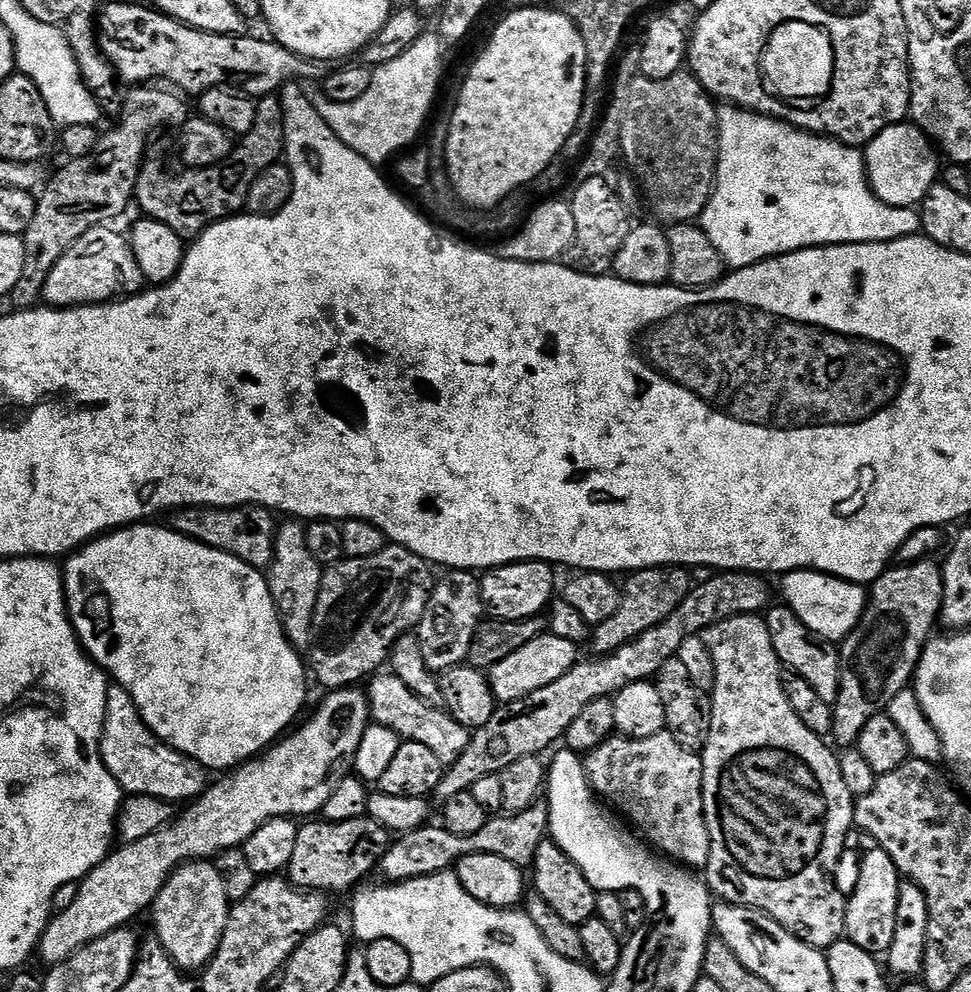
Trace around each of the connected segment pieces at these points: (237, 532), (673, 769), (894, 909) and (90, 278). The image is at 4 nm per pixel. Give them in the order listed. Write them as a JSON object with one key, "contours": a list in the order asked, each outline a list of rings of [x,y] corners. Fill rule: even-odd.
{"contours":[[[[257,504],[244,508],[182,508],[172,518],[171,527],[177,532],[214,550],[234,554],[234,558],[246,562],[246,566],[266,570],[272,564],[278,520],[269,509],[259,508]]],[[[667,730],[641,740],[616,734],[599,744],[593,752],[587,753],[584,770],[588,773],[588,783],[592,785],[597,797],[611,805],[633,829],[638,830],[639,835],[657,853],[692,870],[707,869],[710,858],[710,830],[704,817],[704,762],[697,753],[682,750],[682,746],[674,742]]],[[[875,846],[860,860],[860,873],[856,876],[856,889],[848,896],[848,909],[844,931],[862,950],[873,954],[887,954],[890,942],[894,942],[894,922],[898,914],[898,890],[902,883],[899,870],[890,854]]],[[[112,226],[92,228],[50,270],[42,297],[53,308],[79,308],[82,304],[106,304],[117,298],[134,296],[145,287],[146,281],[134,258],[134,250],[127,235],[119,236]]]]}

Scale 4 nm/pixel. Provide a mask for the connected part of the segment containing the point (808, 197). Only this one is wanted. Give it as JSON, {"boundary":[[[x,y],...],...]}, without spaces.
{"boundary":[[[724,106],[718,112],[718,135],[720,153],[716,159],[716,185],[712,187],[712,196],[698,224],[704,229],[706,238],[714,242],[714,250],[723,258],[729,269],[749,268],[761,260],[770,260],[773,256],[785,256],[791,252],[800,252],[803,248],[826,248],[829,244],[888,244],[900,240],[903,236],[914,236],[921,231],[919,211],[910,208],[892,208],[872,193],[868,184],[868,169],[864,166],[864,153],[860,148],[849,148],[839,144],[829,136],[815,136],[813,132],[803,132],[785,120],[775,120],[772,116],[761,116],[735,106]]]}

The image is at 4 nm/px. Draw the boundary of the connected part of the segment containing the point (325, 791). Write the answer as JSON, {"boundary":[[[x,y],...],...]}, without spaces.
{"boundary":[[[359,687],[338,688],[329,691],[325,696],[328,697],[321,702],[320,709],[304,725],[301,723],[295,731],[285,735],[275,746],[269,747],[259,758],[253,758],[247,764],[239,765],[235,770],[221,775],[224,777],[217,784],[215,781],[205,788],[200,796],[185,807],[188,809],[184,813],[181,811],[171,823],[146,838],[129,844],[121,843],[109,852],[95,870],[79,881],[74,902],[66,910],[55,913],[44,927],[38,945],[38,956],[45,960],[45,965],[61,964],[70,959],[79,948],[110,934],[115,928],[131,925],[131,920],[139,912],[147,913],[151,909],[162,886],[180,865],[204,862],[219,856],[228,848],[241,847],[254,834],[254,830],[258,830],[258,826],[268,820],[312,818],[323,813],[326,798],[334,794],[334,784],[353,767],[358,754],[358,742],[362,742],[362,734],[366,734],[370,723],[368,697]]]}

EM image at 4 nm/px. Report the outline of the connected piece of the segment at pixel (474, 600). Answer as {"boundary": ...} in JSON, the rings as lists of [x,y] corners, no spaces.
{"boundary":[[[448,570],[443,575],[444,577],[441,580],[439,577],[435,581],[430,598],[426,602],[426,614],[422,614],[420,623],[414,632],[414,635],[420,639],[422,658],[426,658],[426,666],[430,666],[430,670],[437,674],[467,661],[470,646],[486,616],[482,590],[480,589],[480,576],[475,571]]]}

